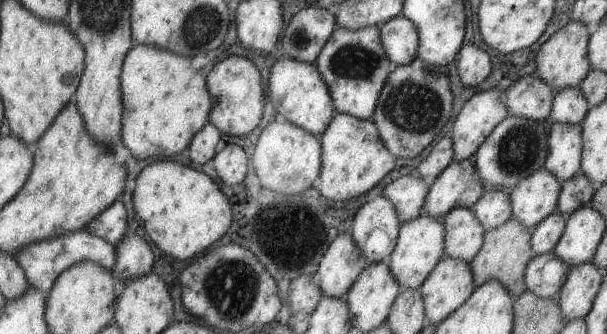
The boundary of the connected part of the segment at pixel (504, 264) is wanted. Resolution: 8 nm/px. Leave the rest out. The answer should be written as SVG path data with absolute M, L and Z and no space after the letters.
M509 218L505 223L484 230L482 244L475 257L468 263L474 285L478 286L490 279L497 280L511 294L514 299L526 290L524 284L524 269L530 259L535 255L530 246L531 231L518 219Z

